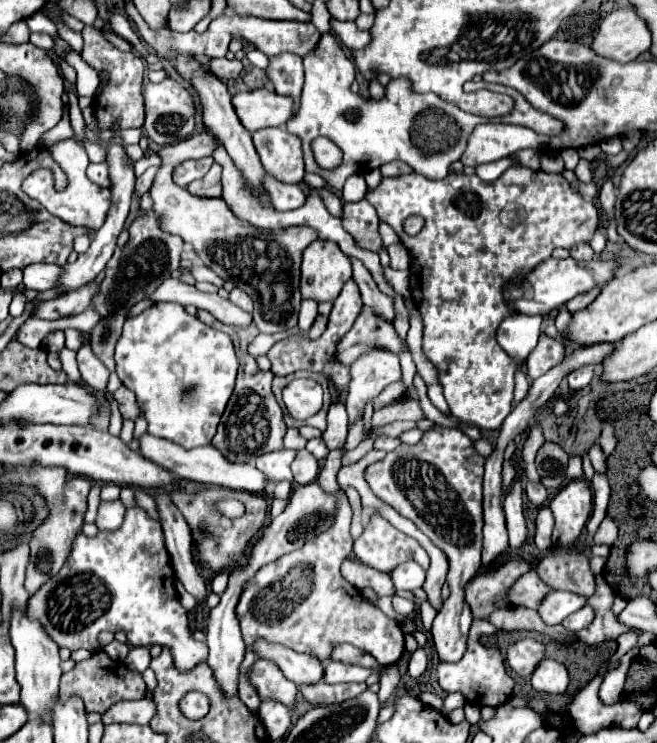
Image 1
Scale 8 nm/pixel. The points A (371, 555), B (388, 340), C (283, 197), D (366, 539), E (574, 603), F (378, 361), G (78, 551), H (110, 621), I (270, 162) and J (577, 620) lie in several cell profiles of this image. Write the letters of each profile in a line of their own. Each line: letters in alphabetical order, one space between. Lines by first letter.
A D
B
C
E
F
G H
I
J

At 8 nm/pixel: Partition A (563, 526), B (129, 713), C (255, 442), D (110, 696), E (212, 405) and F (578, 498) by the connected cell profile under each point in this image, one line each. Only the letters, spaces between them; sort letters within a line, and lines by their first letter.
A F
B
C
D
E

